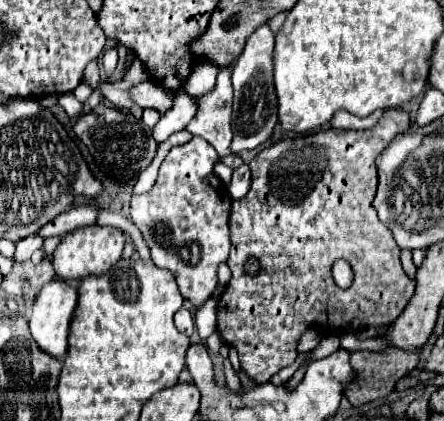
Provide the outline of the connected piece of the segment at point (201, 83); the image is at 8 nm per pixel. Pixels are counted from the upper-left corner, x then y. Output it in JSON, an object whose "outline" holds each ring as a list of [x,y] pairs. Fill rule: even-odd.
{"outline":[[[198,59],[198,63],[194,63],[190,75],[184,81],[186,93],[192,97],[210,93],[214,89],[216,75],[218,75],[218,67],[210,59]]]}

